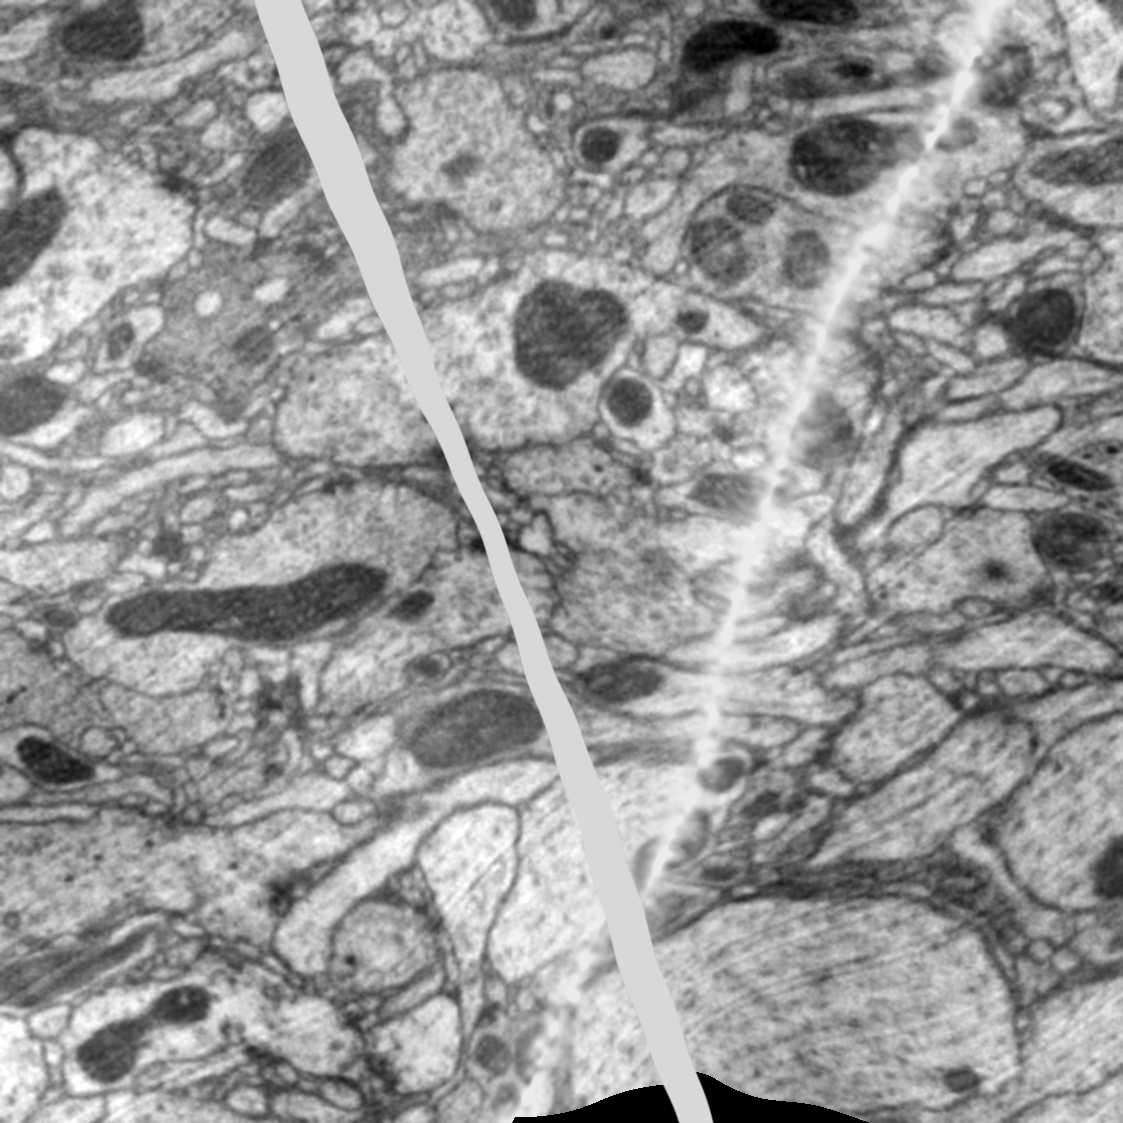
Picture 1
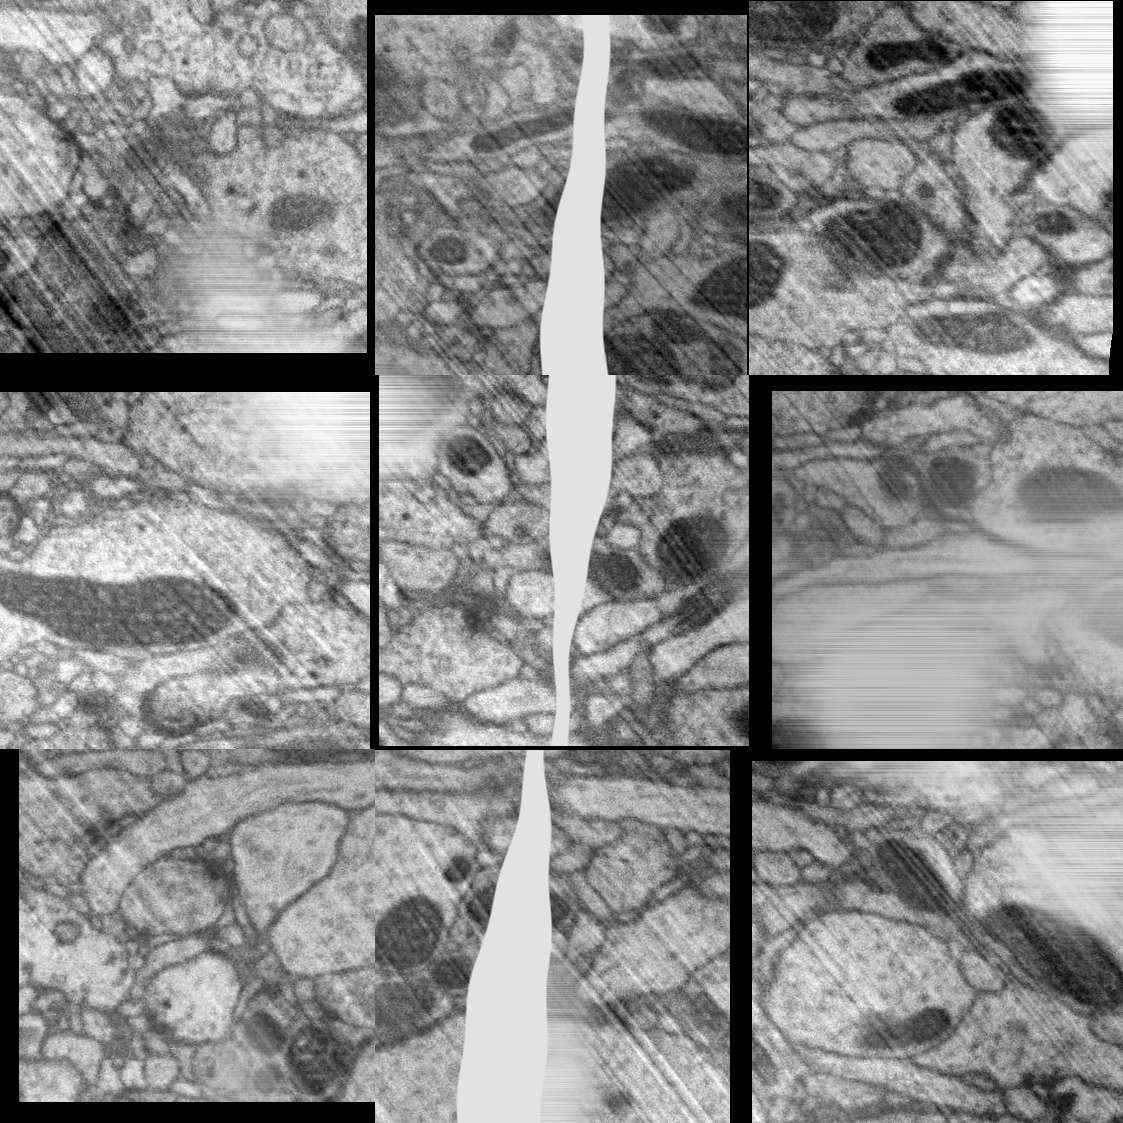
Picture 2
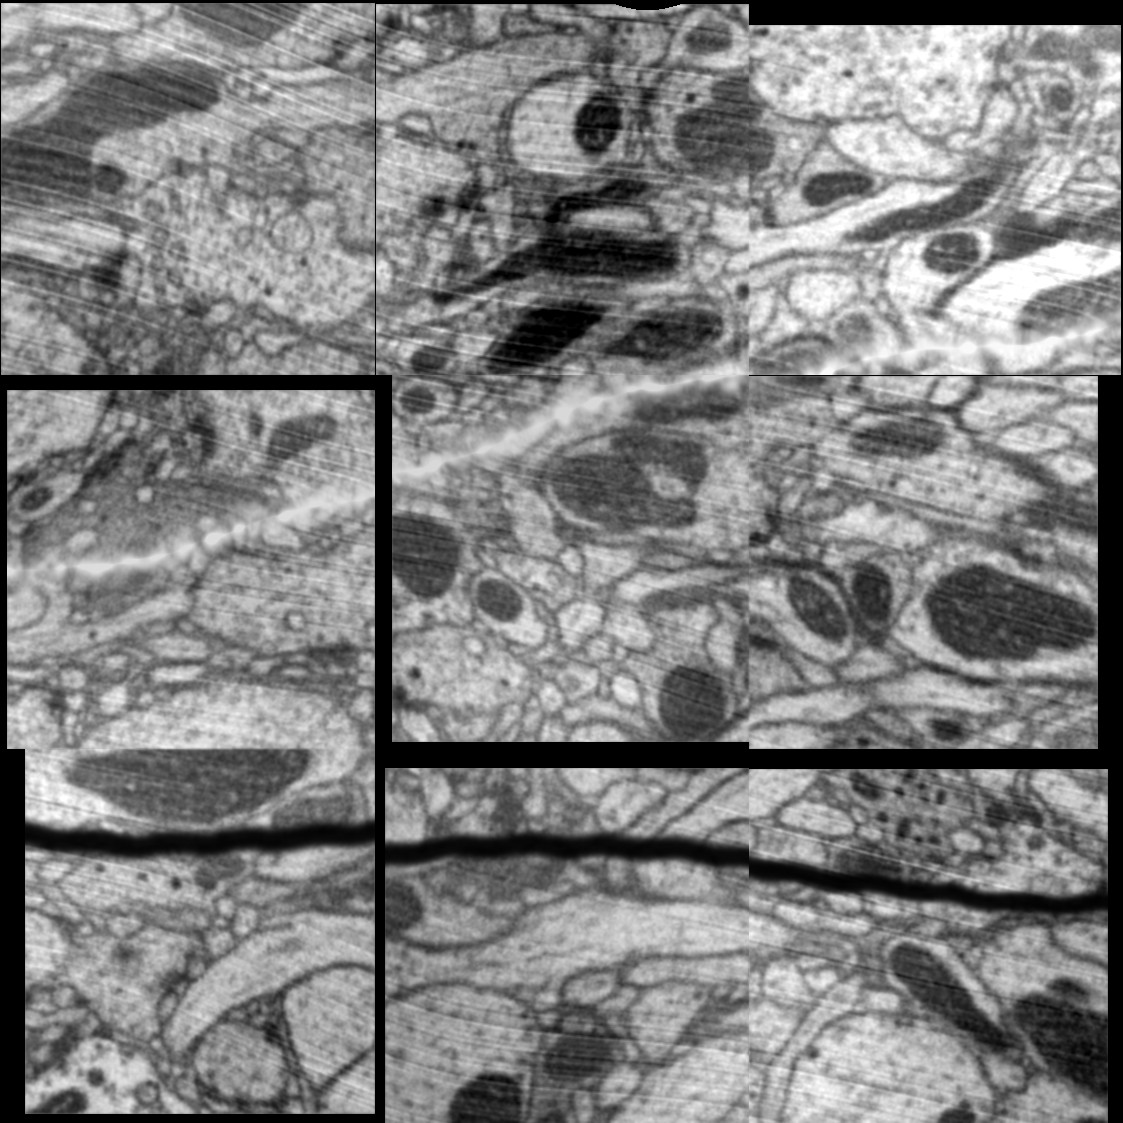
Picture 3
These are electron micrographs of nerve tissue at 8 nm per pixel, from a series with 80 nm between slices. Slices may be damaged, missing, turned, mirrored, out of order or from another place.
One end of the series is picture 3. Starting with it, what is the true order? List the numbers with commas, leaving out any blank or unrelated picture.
3, 2, 1

